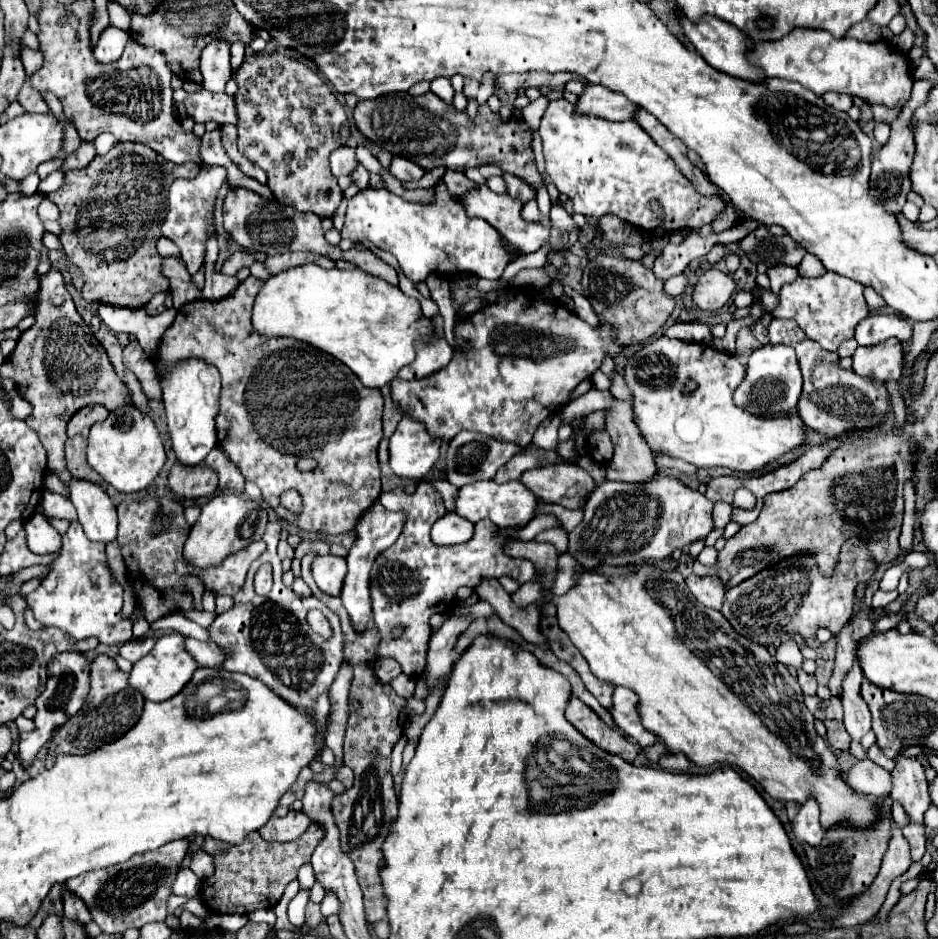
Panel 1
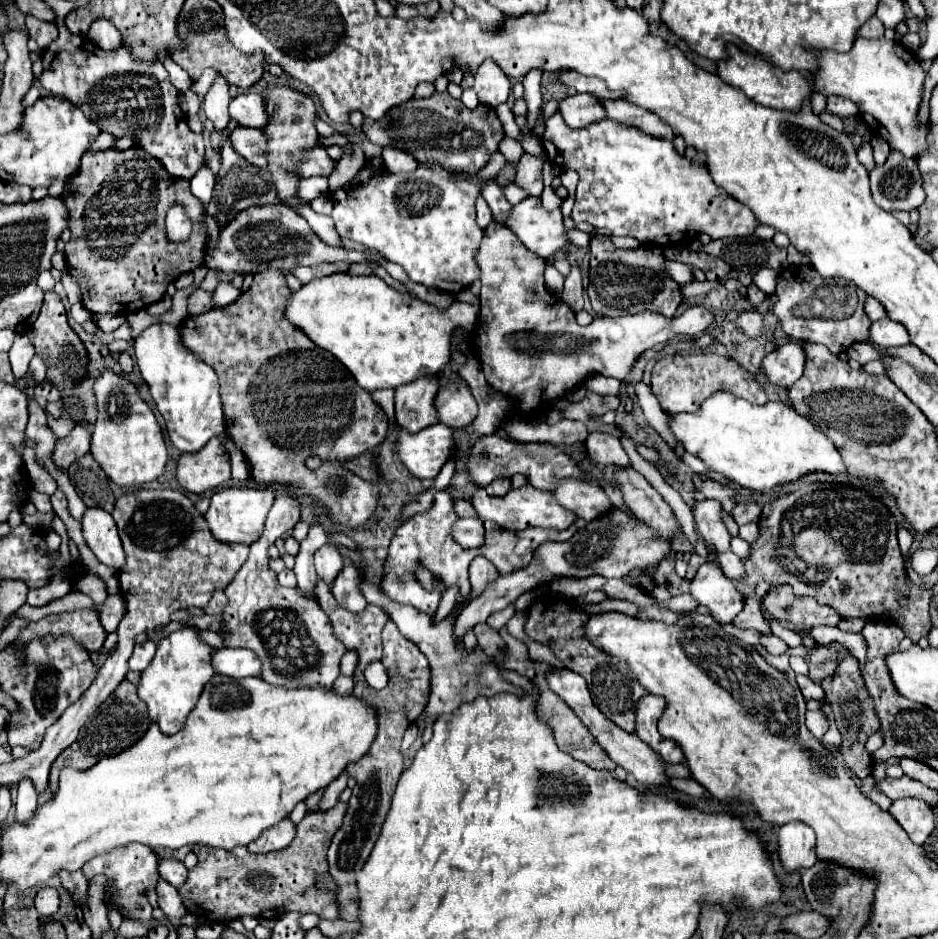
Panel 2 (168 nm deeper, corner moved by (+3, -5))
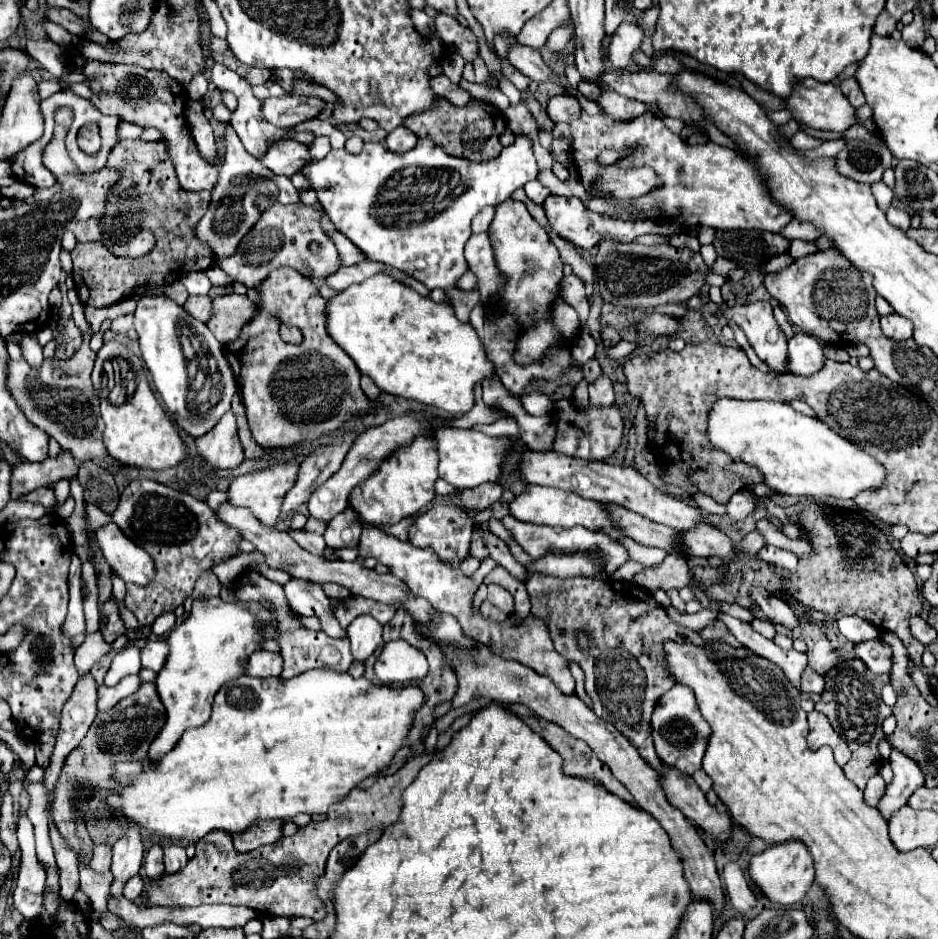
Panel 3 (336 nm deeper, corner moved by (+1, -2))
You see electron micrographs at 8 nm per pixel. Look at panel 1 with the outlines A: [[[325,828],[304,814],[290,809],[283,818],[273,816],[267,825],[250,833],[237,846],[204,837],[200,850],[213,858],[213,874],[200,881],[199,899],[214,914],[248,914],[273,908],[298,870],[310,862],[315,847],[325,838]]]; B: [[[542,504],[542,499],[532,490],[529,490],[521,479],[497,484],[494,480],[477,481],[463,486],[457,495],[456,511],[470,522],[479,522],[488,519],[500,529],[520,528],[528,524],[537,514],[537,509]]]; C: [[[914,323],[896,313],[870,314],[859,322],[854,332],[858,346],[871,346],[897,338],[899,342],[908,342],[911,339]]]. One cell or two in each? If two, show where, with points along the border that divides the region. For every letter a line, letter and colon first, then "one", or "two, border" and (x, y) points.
A: two, border (311, 820), (306, 829), (298, 837), (290, 841), (266, 841), (258, 833), (258, 830)
B: one
C: one

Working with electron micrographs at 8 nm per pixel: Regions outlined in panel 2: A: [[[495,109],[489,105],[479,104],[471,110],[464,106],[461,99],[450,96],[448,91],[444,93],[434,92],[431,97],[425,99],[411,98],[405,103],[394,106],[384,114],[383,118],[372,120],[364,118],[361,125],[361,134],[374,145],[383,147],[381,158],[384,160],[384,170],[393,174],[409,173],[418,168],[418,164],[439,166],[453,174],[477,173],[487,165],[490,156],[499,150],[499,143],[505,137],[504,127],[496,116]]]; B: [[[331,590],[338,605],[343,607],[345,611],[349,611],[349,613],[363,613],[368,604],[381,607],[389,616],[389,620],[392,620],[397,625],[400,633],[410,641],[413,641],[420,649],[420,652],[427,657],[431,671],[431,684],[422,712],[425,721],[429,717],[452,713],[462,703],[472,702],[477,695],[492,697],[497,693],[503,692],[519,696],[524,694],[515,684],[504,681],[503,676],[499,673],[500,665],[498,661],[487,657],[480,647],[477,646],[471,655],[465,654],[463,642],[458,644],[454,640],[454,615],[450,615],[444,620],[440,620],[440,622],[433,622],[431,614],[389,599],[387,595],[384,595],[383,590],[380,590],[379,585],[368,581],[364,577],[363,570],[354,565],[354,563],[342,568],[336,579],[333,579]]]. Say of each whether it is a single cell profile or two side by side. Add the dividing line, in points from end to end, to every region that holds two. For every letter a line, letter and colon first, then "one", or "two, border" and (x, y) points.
A: two, border (383, 148), (385, 146), (392, 146), (403, 150), (419, 163)
B: two, border (364, 577), (360, 581), (360, 592), (368, 603)

